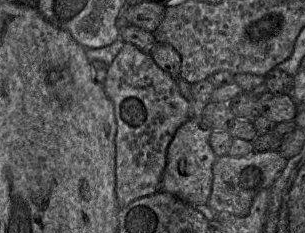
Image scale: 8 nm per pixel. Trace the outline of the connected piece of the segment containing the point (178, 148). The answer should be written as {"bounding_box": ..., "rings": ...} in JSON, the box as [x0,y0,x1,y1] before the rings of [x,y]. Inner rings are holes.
{"bounding_box":[160,115,217,205],"rings":[[[193,115],[176,131],[168,146],[166,167],[160,190],[171,193],[191,205],[207,204],[213,181],[213,165],[217,159],[210,145],[211,127],[199,115]]]}

